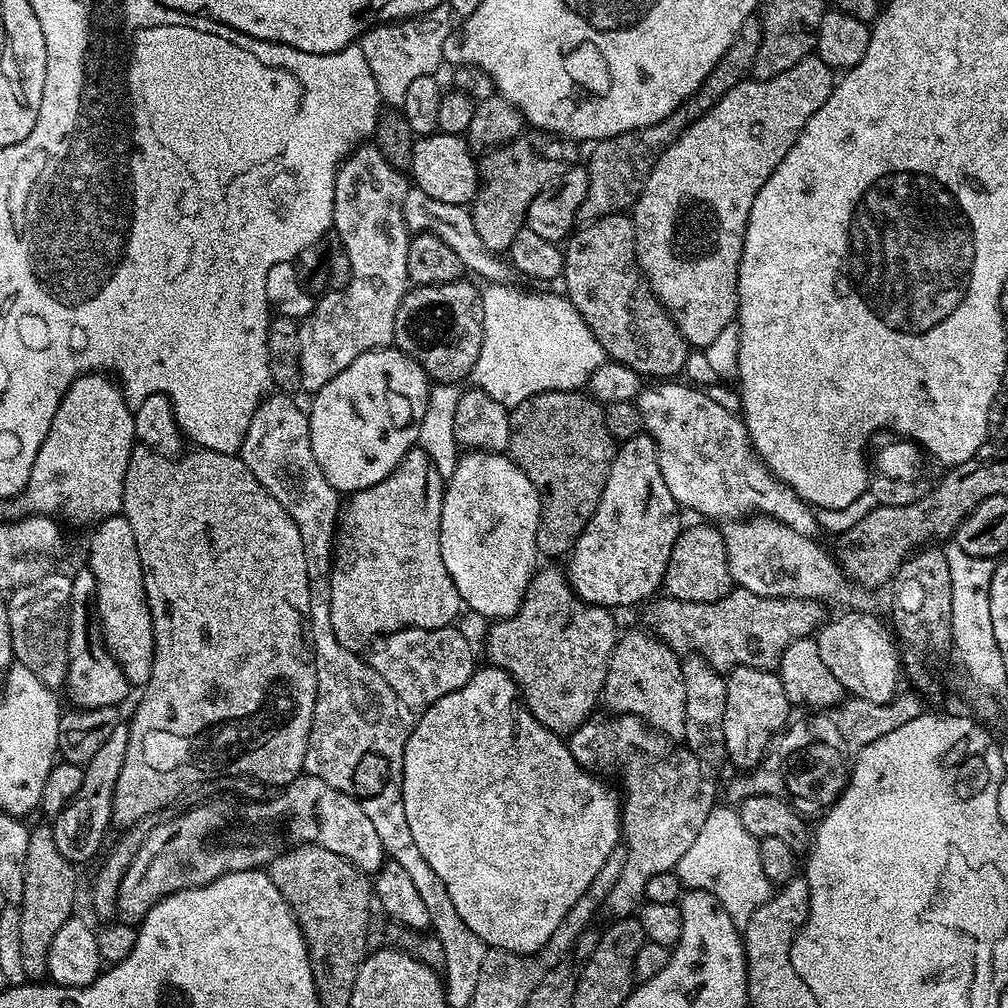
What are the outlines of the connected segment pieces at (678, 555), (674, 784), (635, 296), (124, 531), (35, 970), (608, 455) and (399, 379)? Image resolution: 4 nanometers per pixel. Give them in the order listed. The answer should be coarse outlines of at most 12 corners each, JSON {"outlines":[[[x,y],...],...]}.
{"outlines":[[[687,525],[662,588],[714,602],[734,587],[719,527]],[[593,715],[574,762],[624,772],[626,866],[604,900],[633,915],[717,807],[709,769],[639,716]],[[631,215],[568,237],[563,291],[605,357],[679,377],[690,346]],[[134,530],[91,532],[100,635],[129,685],[150,682],[154,630]],[[51,827],[26,849],[22,970],[48,974],[54,934],[76,904],[77,869]],[[580,390],[509,411],[541,503],[536,550],[567,557],[618,447]],[[399,348],[311,397],[310,446],[351,494],[417,447],[428,375]]]}

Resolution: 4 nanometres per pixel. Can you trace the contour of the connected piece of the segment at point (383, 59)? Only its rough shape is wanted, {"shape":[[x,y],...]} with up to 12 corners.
{"shape":[[446,2],[360,37],[385,105],[445,63]]}

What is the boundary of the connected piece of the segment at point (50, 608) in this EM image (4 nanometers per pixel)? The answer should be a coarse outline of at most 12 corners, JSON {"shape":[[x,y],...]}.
{"shape":[[72,581],[7,597],[15,663],[50,689],[68,673]]}

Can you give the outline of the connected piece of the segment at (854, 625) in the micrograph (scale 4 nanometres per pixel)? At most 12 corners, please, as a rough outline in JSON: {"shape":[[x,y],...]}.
{"shape":[[871,614],[829,619],[815,641],[849,695],[898,694],[899,647]]}

